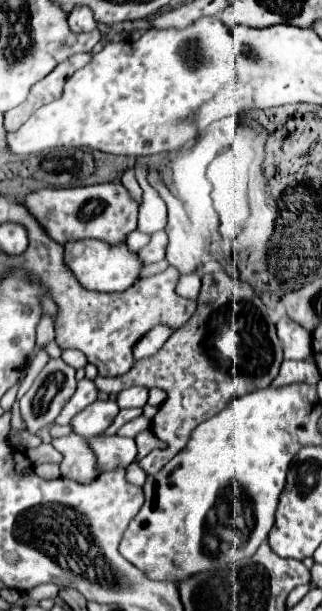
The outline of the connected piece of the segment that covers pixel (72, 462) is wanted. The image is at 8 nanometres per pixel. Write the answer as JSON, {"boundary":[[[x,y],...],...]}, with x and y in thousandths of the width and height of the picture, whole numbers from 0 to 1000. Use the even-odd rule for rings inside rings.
{"boundary":[[[217,709],[199,715],[161,718],[161,728],[199,745],[199,755],[186,758],[193,781],[230,784],[242,791],[280,791],[304,781],[298,745],[261,715]]]}

